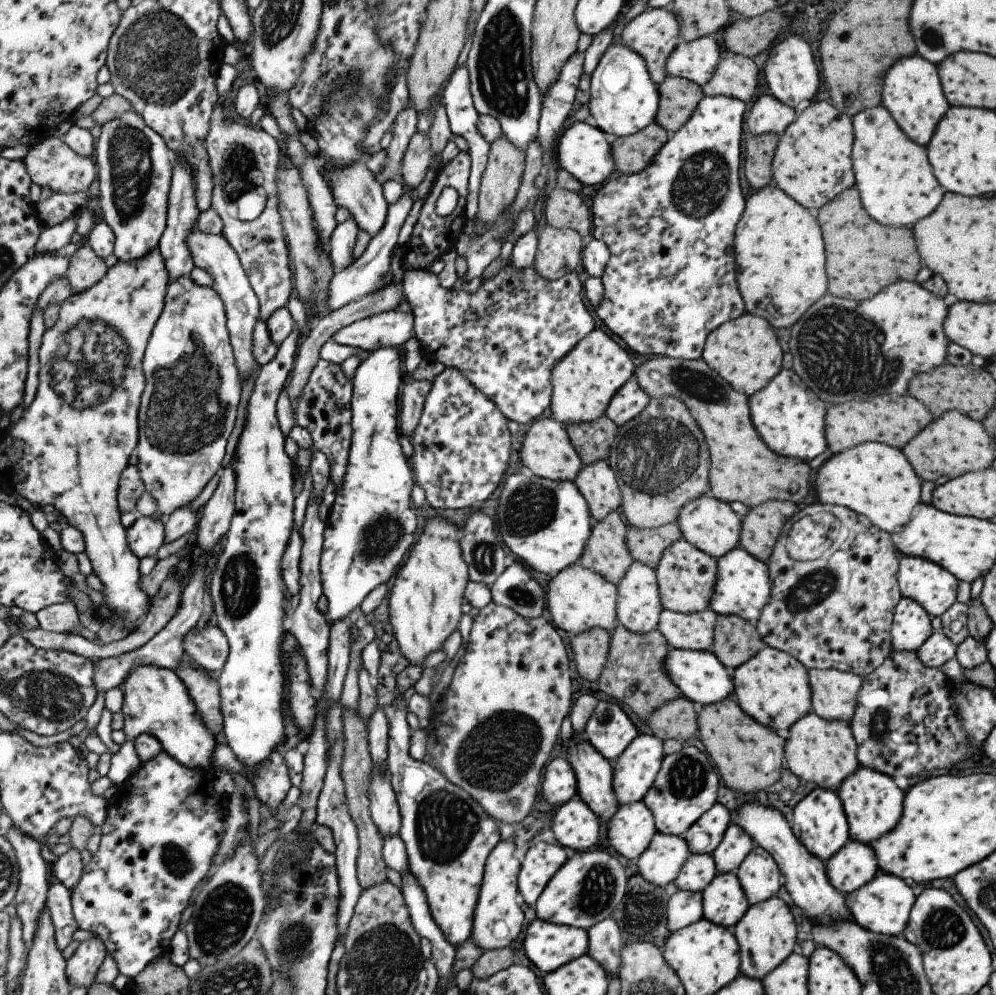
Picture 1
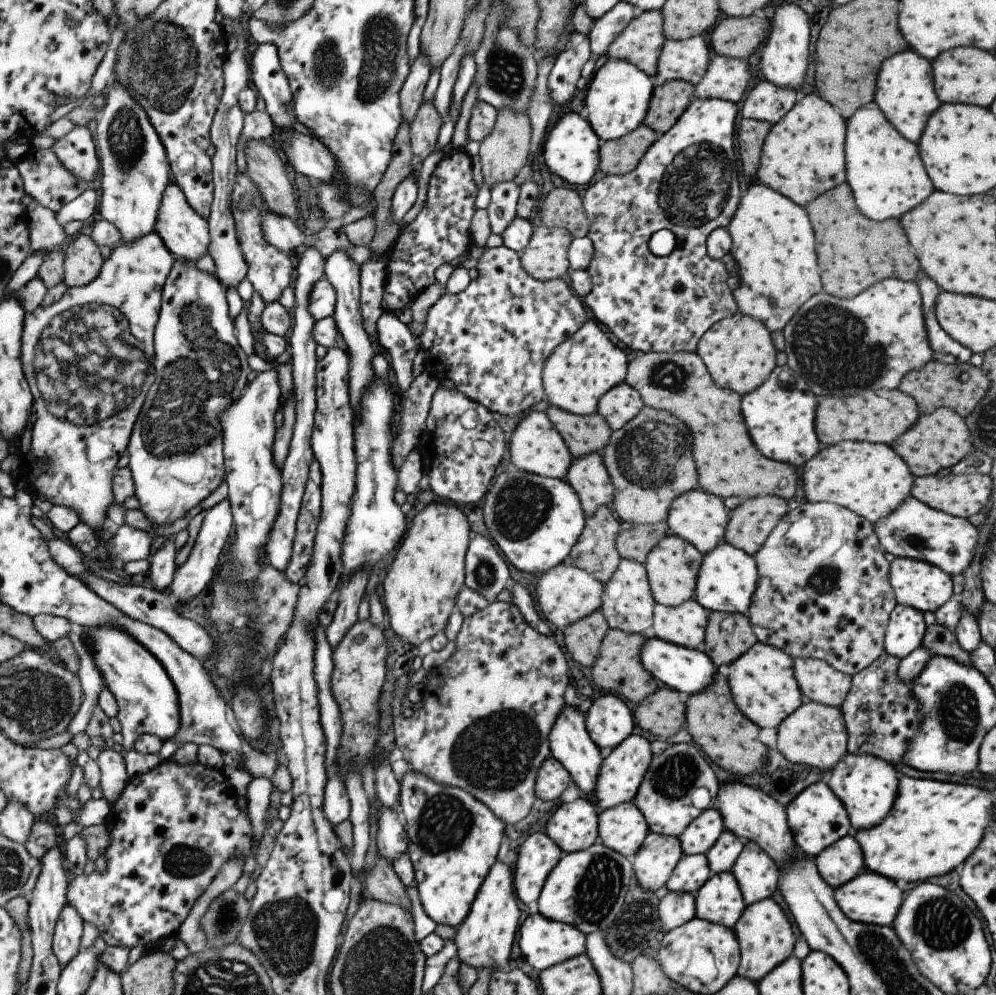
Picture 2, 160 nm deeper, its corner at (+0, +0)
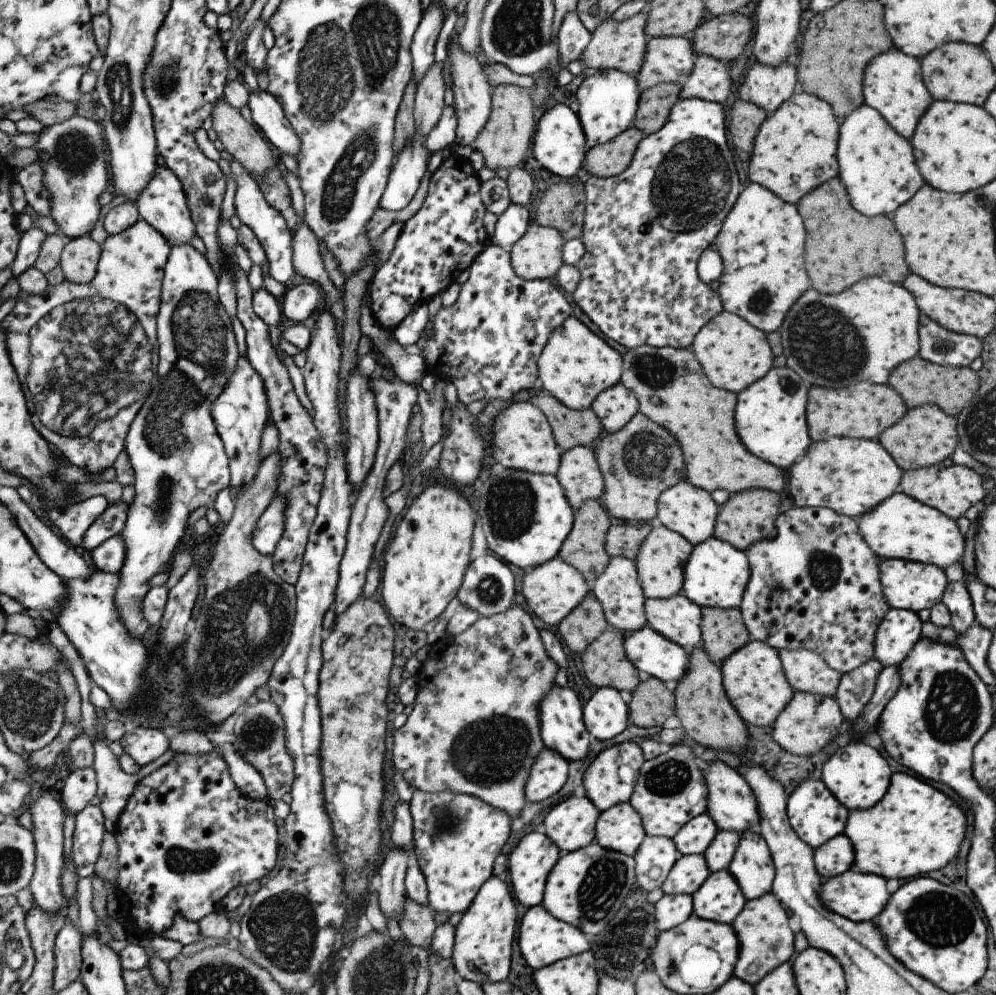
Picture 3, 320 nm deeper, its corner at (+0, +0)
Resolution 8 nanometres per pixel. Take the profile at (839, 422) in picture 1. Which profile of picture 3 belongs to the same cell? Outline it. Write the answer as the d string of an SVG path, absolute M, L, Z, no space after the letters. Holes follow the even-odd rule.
M857 382L841 390L811 386L806 392L805 420L811 441L824 441L831 436L875 439L888 426L895 424L907 410L902 398L887 384Z

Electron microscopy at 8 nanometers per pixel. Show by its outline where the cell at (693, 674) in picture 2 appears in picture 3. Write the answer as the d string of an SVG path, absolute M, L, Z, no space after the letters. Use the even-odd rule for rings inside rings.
M647 624L639 630L630 633L623 632L622 647L627 660L643 676L655 677L663 682L666 680L677 682L685 674L689 652L683 650L678 644L667 640L664 636L657 634Z

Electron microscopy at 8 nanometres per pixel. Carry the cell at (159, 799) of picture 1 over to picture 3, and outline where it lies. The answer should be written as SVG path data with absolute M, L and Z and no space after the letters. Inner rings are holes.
M217 745L208 753L175 753L175 756L167 763L159 767L149 776L142 778L129 799L123 814L119 819L119 824L114 835L118 838L120 850L120 873L119 873L119 904L121 906L121 920L124 922L127 933L132 936L144 937L151 939L153 934L161 934L169 930L175 923L176 918L181 915L187 920L199 922L202 918L209 916L211 913L221 908L223 898L231 892L231 888L251 884L257 882L261 878L265 878L271 870L275 870L280 866L282 851L281 846L281 828L277 827L275 810L273 810L272 801L259 801L246 797L239 785L232 777L230 766L227 764L223 751Z

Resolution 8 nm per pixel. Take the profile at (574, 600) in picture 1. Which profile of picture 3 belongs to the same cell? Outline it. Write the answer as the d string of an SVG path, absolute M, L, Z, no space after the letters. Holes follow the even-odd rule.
M553 557L530 570L524 570L521 594L525 604L547 626L555 626L562 622L565 615L571 612L571 609L574 609L589 592L590 588L581 573L560 558Z

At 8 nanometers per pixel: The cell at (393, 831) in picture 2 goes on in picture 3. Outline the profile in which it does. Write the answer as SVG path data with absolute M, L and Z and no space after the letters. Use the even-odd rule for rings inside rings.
M394 845L388 853L392 853L392 856L385 856L383 864L379 866L376 889L378 908L386 919L394 918L397 921L406 899L404 876L409 853L399 851Z

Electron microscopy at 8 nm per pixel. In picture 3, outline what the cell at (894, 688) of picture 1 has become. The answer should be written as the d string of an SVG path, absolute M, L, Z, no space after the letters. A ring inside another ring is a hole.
M871 658L848 673L843 673L833 694L844 718L844 729L850 729L852 722L862 712L873 694L877 675L883 667Z

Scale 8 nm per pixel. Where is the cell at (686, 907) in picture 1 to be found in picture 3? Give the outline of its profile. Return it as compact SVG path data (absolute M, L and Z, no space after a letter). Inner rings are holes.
M662 895L653 905L654 923L659 932L680 925L692 913L691 895Z

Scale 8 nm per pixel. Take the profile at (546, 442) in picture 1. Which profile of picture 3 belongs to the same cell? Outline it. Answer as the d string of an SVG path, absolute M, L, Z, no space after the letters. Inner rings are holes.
M513 402L501 409L492 423L491 456L505 469L555 474L561 450L554 441L545 415L530 402Z

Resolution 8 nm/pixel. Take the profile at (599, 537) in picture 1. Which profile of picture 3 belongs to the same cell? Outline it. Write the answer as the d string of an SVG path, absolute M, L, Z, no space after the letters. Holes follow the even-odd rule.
M586 500L579 508L573 510L574 517L572 528L562 540L561 546L555 557L560 558L569 566L572 566L585 579L589 588L592 582L603 572L610 556L604 549L604 538L607 529L610 527L607 513L596 500Z

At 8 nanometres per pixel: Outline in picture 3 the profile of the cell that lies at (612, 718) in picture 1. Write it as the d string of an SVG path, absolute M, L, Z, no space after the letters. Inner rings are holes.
M613 687L596 688L582 705L582 721L591 737L613 738L629 723L627 705Z

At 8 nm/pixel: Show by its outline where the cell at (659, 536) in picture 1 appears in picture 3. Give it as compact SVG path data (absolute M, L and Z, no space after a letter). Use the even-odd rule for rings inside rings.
M651 522L647 523L638 523L633 524L619 524L619 525L611 525L607 532L605 533L604 538L604 549L605 552L611 557L625 557L629 560L634 560L636 557L636 552L638 550L638 546L640 542L648 535L648 532L651 530Z

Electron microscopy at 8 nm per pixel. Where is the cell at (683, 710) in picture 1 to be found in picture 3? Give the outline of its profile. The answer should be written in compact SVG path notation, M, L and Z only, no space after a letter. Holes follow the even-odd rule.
M642 675L630 695L628 720L639 728L661 726L674 714L674 696L658 678Z

